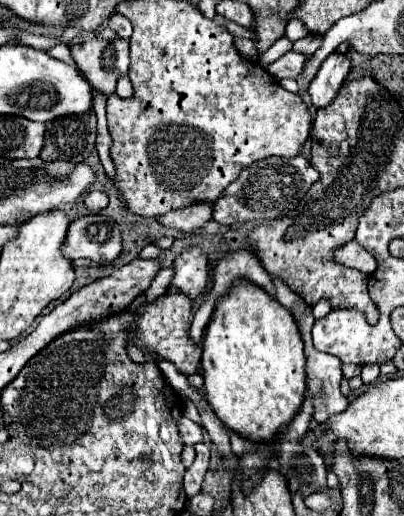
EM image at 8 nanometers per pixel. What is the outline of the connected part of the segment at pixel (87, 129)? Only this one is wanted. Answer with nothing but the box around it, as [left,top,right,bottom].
[41,112,95,162]

